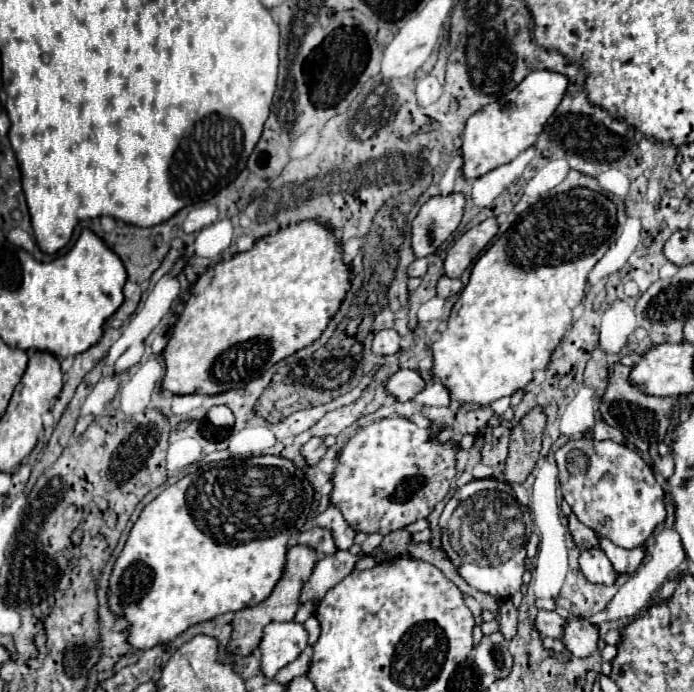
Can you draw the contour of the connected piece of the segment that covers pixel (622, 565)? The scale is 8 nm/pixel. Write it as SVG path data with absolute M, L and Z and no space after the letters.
M599 538L599 548L605 552L605 556L611 560L615 572L619 574L629 574L629 572L635 572L637 566L641 564L643 560L643 552L645 548L631 548L631 550L625 550L621 546L615 546L609 538Z

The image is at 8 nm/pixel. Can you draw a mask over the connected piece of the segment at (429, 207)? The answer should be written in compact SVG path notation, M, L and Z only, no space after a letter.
M463 194L429 198L411 222L411 246L417 258L433 254L459 226L463 218Z

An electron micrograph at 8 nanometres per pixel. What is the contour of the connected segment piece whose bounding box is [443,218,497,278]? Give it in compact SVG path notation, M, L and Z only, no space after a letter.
M487 218L481 224L467 230L447 252L445 256L445 274L449 278L459 278L469 264L485 250L485 246L491 242L491 238L497 234L497 220Z

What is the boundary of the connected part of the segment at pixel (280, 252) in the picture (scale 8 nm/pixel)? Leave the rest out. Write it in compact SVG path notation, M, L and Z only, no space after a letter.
M305 220L299 224L291 224L283 230L279 230L277 234L259 238L251 250L235 254L231 260L221 260L217 262L213 268L207 268L197 282L191 286L191 296L183 306L183 312L177 316L175 324L169 328L169 340L167 346L163 350L163 360L165 360L165 378L161 382L161 388L171 392L171 394L221 394L225 390L233 390L233 388L241 388L243 384L255 380L257 376L261 376L265 370L269 370L273 364L277 364L279 360L291 356L293 352L309 346L311 342L315 342L321 332L327 328L331 316L339 310L341 300L345 298L345 292L349 290L349 280L351 280L351 272L349 266L343 264L343 252L339 242L335 240L333 232L327 226L317 224L315 220Z

